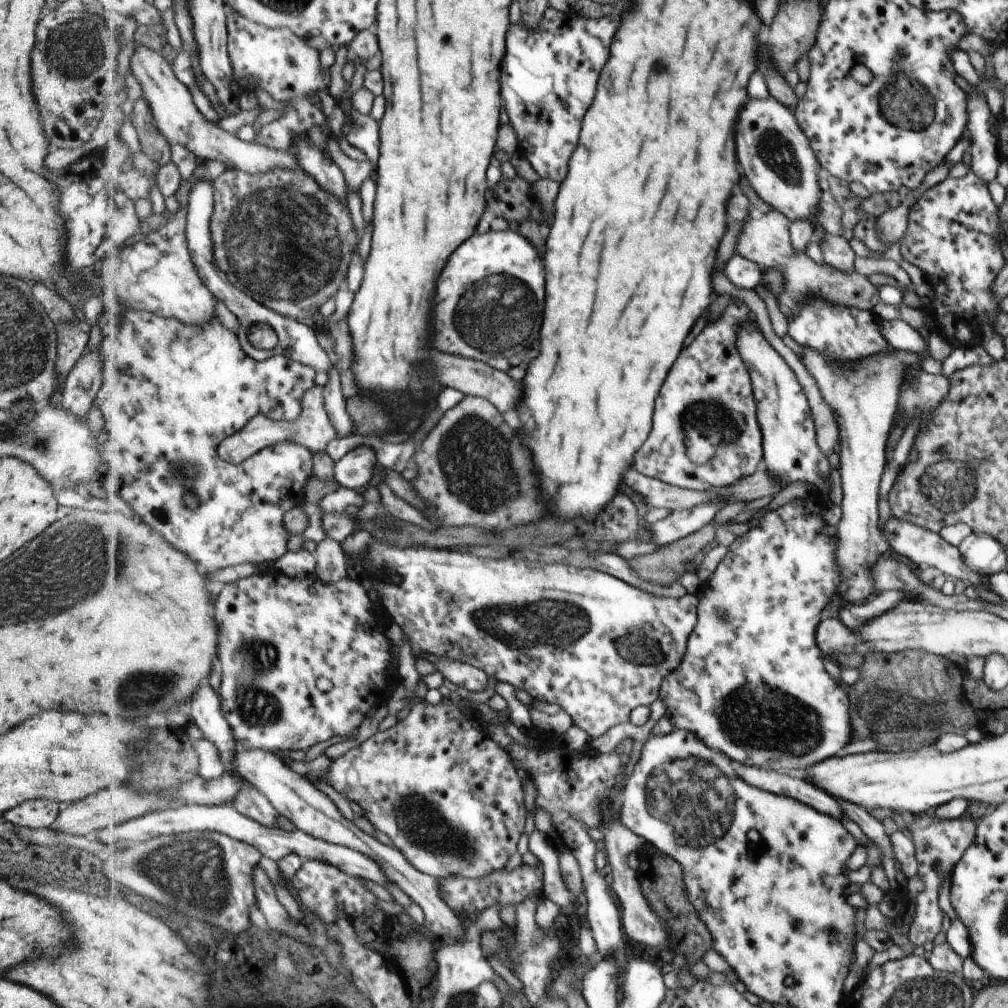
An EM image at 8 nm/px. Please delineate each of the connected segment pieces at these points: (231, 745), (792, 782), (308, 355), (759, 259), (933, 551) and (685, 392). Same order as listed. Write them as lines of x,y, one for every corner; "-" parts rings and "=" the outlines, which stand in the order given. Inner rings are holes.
208,682
203,684
194,692
191,700
189,700
190,715
194,719
194,723
203,731
205,738
214,742
219,749
221,760
224,762
227,771
231,771
234,775
239,775
236,770
237,740
233,740
234,732
228,723
227,717
222,709
222,700
219,692
215,692
=
741,761
735,762
735,768
739,776
753,786
776,795
791,797
839,820
846,817
841,805
832,796
795,774
768,771
766,768
746,765
=
201,181
192,188
188,204
188,225
186,226
190,251
194,257
198,271
211,292
222,300
239,319
238,337
245,351
258,361
263,361
275,355
285,355
293,360
312,366
317,372
328,372
334,366
334,358
322,348
318,334
311,324
302,323
295,317
288,317
275,312
254,297
243,292
227,276
227,273
217,264
214,242
210,224
214,213
214,185
210,181
=
770,209
761,218
746,220
736,244
737,254
759,264
762,269
776,268
784,274
784,292
789,292
791,298
801,300
805,294
819,294
828,303
839,303
846,307
855,307
862,311
873,308
873,294
877,290
857,272
844,273
828,264
812,261
805,253
795,253
790,245
788,233
789,221
782,213
=
889,517
883,524
883,536
890,541
893,555
901,558
909,563
917,564
919,568
932,566
937,573
942,573
951,580
961,580
964,586
975,586
976,584
983,584
987,577
975,574
969,570
961,560
961,555
956,547
947,544
937,533
928,531
927,529
918,527
916,524
900,521
895,517
=
738,300
714,323
705,326
699,338
683,350
679,364
671,370
663,396
659,396
655,412
655,432
651,440
635,456
637,470
670,485
694,491
709,491
715,487
731,486
758,470
764,459
763,431
758,419
758,401
743,357
736,345
736,330
749,319
755,320
749,306

